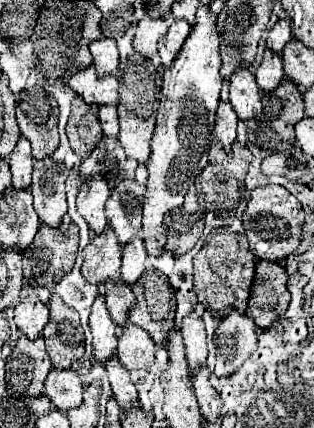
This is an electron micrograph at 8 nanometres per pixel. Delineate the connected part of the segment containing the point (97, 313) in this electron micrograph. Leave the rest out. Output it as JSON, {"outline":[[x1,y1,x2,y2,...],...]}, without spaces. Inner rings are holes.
{"outline":[[98,295,98,299,92,305,90,329,92,329,94,361,104,365,110,357,114,357,114,349,116,349,118,337,116,337,116,325,112,323,110,313,106,309,106,303,104,303,104,299,100,295]]}

